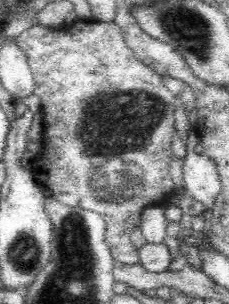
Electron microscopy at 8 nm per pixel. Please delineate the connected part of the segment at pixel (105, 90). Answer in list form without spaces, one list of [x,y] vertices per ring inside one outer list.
[[[75,20],[69,25],[56,30],[49,30],[37,24],[21,32],[17,37],[16,45],[19,50],[26,54],[27,62],[35,79],[34,95],[41,100],[42,118],[45,124],[45,132],[42,133],[42,149],[35,156],[29,167],[33,178],[52,195],[55,200],[62,202],[71,208],[81,208],[97,213],[105,221],[105,246],[109,249],[109,254],[115,263],[135,264],[138,262],[138,248],[131,243],[131,234],[134,226],[140,223],[140,212],[146,206],[163,205],[169,200],[173,192],[173,180],[170,176],[169,166],[171,157],[174,156],[171,150],[173,138],[175,138],[174,112],[180,101],[163,85],[161,75],[153,72],[151,68],[145,66],[128,47],[124,41],[119,27],[111,22],[81,21]]]

